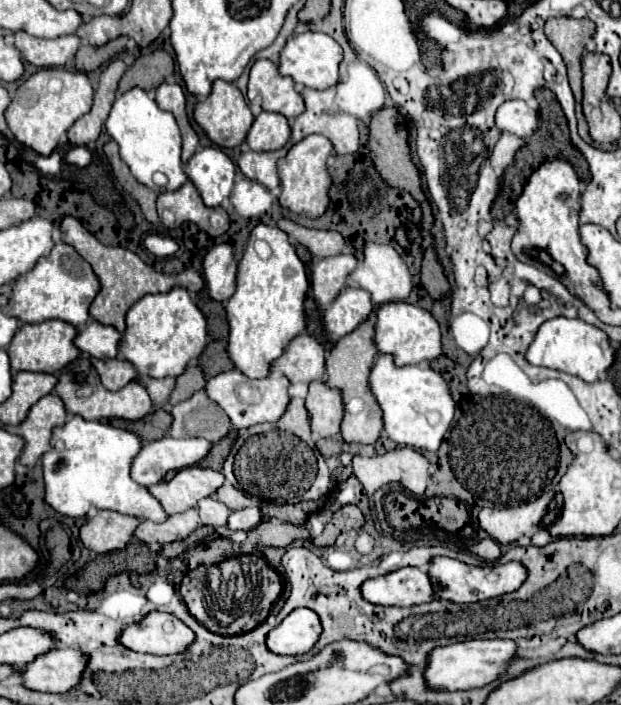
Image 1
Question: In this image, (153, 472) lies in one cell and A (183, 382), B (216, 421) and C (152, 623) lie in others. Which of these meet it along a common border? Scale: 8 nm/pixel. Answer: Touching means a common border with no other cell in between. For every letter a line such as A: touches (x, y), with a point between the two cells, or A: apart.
A: apart
B: touches (191, 437)
C: apart

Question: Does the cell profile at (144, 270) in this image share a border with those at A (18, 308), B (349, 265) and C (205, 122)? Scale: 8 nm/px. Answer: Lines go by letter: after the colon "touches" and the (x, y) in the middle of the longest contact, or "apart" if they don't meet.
A: touches (92, 269)
B: apart
C: apart

